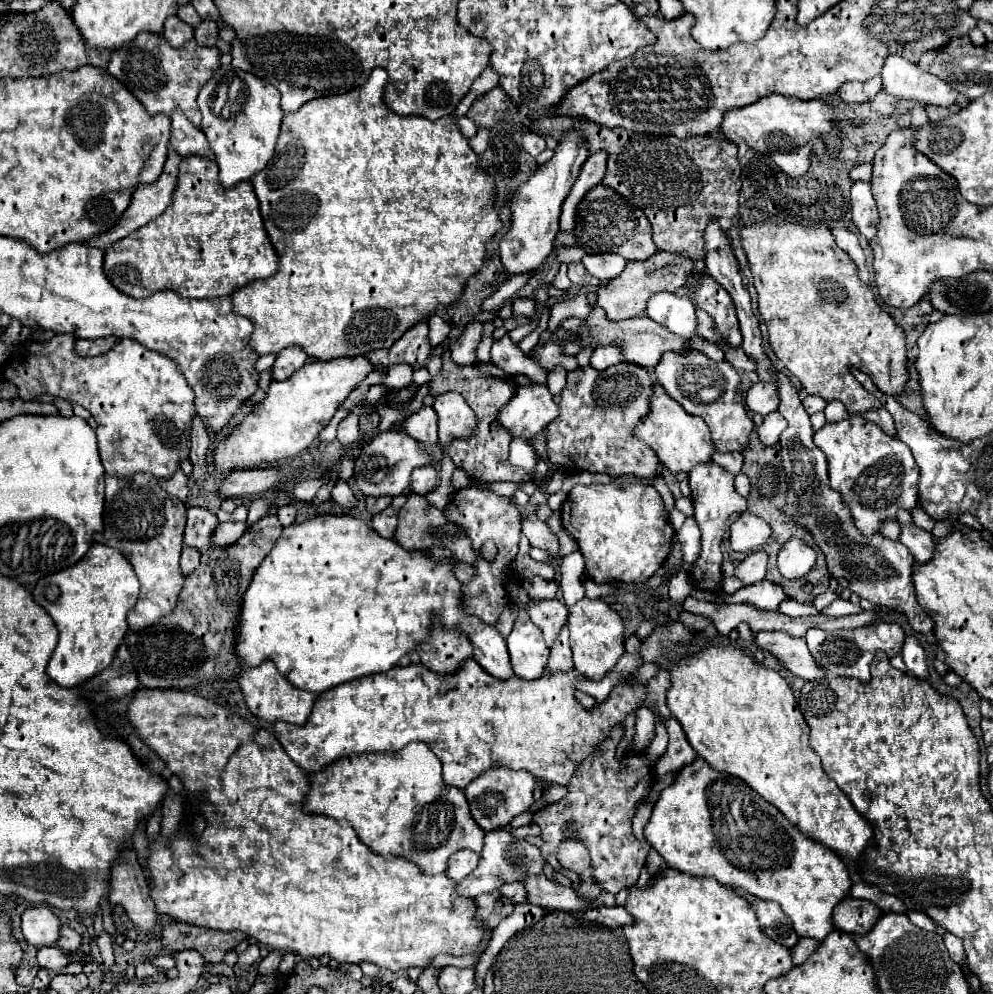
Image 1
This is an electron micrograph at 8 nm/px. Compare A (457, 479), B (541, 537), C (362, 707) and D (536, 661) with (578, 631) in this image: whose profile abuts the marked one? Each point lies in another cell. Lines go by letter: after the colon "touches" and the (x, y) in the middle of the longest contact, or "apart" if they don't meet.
A: apart
B: apart
C: touches (580, 673)
D: apart

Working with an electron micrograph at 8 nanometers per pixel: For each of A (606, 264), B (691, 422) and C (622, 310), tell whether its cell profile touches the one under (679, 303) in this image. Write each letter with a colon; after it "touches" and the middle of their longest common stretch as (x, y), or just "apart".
A: apart
B: apart
C: touches (654, 294)

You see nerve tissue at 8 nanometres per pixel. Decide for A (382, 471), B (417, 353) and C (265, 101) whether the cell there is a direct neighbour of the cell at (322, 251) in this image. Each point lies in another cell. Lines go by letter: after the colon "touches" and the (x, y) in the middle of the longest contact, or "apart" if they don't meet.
A: apart
B: touches (397, 339)
C: touches (274, 149)

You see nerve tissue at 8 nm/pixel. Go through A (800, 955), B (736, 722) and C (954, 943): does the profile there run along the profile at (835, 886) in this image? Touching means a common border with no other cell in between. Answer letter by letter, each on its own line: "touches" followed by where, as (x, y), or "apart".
A: touches (811, 937)
B: touches (776, 809)
C: apart

